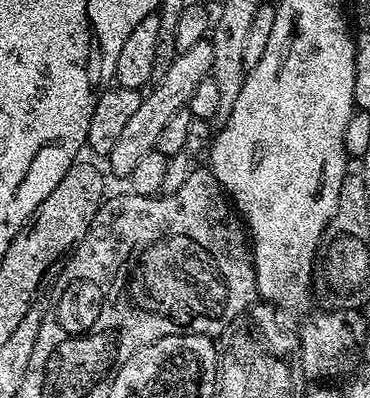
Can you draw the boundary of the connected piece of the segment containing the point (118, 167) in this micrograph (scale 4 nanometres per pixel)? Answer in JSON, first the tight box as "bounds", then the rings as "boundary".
{"bounds":[106,39,214,178],"boundary":[[[208,39],[194,43],[190,51],[177,52],[174,63],[170,63],[170,71],[166,71],[166,76],[155,82],[141,96],[138,111],[134,111],[134,116],[126,122],[126,128],[123,129],[121,137],[115,141],[114,147],[107,153],[106,161],[112,168],[114,176],[131,178],[135,165],[156,148],[158,134],[166,128],[166,123],[170,123],[170,115],[187,106],[190,95],[194,95],[194,87],[198,87],[198,83],[202,83],[202,79],[206,79],[211,74],[213,63],[214,51],[212,42]]]}

